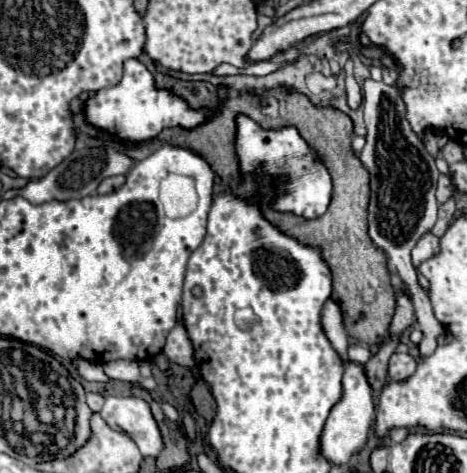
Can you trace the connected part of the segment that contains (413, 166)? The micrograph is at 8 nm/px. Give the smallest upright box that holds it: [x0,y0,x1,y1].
[361,80,445,358]

